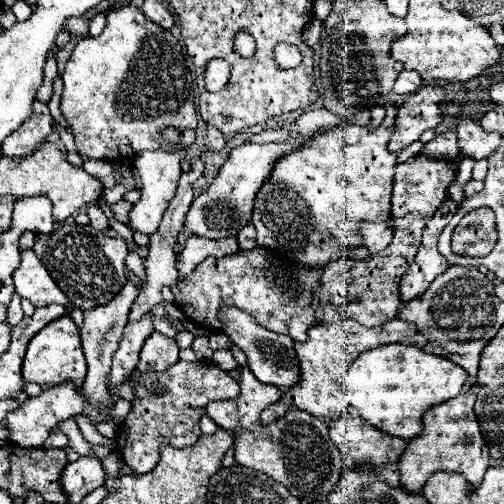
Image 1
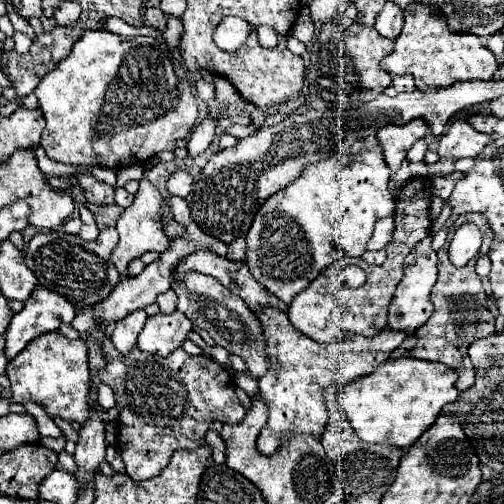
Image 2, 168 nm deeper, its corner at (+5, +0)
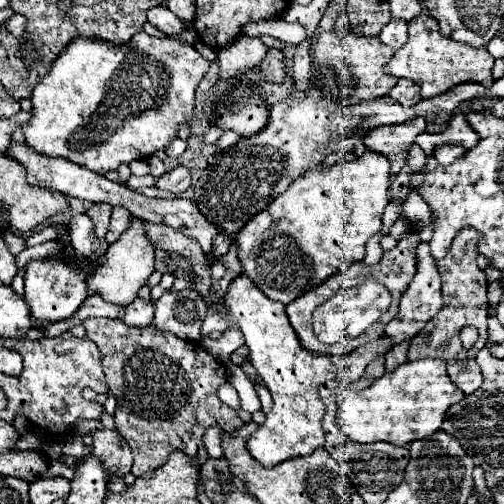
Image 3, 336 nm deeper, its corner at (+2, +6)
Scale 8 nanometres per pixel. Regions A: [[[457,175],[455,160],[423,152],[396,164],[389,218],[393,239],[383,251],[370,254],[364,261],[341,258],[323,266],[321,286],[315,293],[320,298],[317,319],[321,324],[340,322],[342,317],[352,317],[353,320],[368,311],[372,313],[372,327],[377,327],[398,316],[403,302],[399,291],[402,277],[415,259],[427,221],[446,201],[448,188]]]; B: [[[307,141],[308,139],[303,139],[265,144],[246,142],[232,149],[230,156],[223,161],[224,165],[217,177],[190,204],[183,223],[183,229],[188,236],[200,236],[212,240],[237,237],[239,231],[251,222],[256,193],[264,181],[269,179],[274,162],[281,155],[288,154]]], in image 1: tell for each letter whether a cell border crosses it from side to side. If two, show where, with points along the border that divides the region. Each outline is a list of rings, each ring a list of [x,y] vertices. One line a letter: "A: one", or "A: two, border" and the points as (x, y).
A: one
B: one

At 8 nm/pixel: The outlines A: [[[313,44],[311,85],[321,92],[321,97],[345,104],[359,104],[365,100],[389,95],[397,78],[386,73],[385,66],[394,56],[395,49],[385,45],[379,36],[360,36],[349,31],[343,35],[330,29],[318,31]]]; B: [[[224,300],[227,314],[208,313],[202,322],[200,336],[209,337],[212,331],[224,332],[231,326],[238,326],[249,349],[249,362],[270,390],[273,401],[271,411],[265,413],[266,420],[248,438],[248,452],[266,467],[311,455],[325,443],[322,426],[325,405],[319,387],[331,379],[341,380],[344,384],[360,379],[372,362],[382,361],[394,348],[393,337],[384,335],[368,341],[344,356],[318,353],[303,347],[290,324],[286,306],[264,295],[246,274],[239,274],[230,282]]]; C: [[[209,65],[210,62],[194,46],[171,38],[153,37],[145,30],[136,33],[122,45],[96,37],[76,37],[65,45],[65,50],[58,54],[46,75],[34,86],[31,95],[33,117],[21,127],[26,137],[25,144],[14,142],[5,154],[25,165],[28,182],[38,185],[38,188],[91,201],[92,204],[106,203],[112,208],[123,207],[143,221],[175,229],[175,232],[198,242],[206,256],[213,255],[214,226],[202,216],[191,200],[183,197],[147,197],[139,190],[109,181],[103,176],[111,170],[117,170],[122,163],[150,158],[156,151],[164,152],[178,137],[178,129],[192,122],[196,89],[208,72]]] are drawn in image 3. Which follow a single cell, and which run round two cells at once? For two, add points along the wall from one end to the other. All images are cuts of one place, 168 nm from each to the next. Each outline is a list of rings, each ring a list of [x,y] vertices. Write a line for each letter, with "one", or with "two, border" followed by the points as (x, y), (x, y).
A: one
B: one
C: two, border (25, 144), (37, 152), (51, 157), (71, 160), (102, 174)

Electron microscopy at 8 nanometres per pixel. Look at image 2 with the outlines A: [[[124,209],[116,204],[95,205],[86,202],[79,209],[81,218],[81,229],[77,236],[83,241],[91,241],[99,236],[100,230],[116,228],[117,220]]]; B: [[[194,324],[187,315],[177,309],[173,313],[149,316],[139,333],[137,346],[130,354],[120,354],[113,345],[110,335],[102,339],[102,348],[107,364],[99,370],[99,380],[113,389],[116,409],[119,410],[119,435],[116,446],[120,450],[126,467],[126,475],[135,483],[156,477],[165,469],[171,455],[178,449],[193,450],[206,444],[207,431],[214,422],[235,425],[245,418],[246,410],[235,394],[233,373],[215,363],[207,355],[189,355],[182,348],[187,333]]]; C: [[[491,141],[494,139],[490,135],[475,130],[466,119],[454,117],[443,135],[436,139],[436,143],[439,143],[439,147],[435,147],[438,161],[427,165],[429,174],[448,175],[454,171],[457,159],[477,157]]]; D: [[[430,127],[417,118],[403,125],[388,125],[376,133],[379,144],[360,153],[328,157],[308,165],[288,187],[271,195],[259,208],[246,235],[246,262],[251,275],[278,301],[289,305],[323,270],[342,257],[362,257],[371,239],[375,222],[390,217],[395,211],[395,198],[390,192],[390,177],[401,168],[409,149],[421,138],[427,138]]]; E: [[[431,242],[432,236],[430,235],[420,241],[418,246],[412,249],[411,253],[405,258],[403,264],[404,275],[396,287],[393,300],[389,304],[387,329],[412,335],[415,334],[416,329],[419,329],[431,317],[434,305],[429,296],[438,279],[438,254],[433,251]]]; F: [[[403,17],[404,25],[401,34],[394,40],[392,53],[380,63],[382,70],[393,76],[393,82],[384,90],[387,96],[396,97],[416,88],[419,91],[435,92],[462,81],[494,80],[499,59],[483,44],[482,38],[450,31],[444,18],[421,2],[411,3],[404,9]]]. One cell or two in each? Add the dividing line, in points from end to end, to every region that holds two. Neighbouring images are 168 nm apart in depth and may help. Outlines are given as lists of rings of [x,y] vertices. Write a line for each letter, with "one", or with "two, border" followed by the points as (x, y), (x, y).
A: two, border (86, 204), (86, 208), (93, 215), (95, 224), (100, 229)
B: two, border (136, 347), (161, 356), (169, 354), (176, 348), (181, 348)
C: one
D: two, border (379, 143), (384, 161), (392, 173)
E: one
F: two, border (393, 76), (409, 74), (416, 87)

